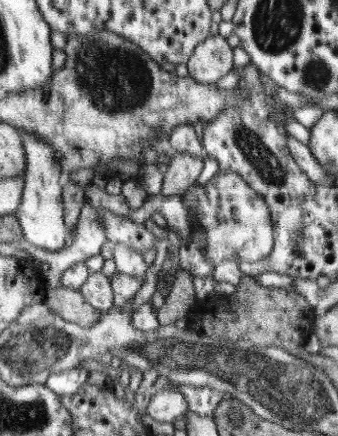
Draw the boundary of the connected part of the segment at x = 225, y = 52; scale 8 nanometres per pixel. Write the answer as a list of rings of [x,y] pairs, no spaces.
[[[210,35],[205,42],[199,43],[194,49],[190,60],[187,62],[188,76],[193,77],[196,81],[203,84],[216,83],[220,78],[223,78],[235,66],[233,65],[233,49],[228,44],[228,40],[220,35]]]

